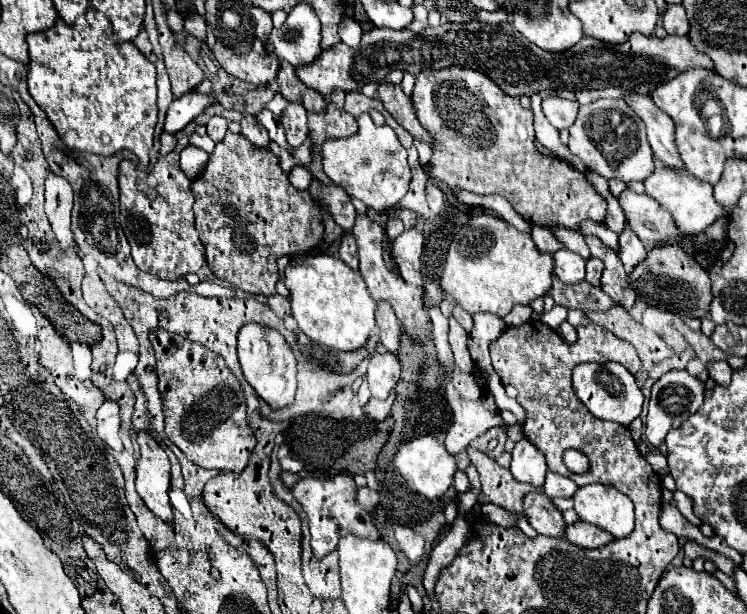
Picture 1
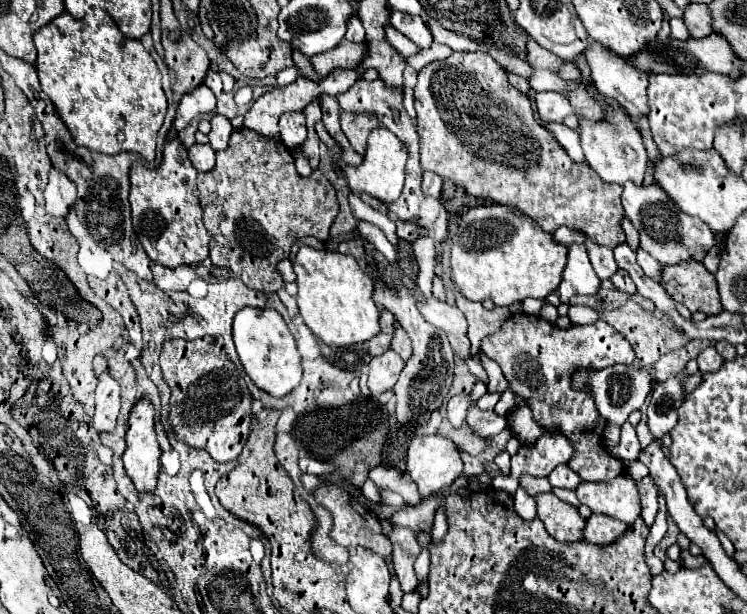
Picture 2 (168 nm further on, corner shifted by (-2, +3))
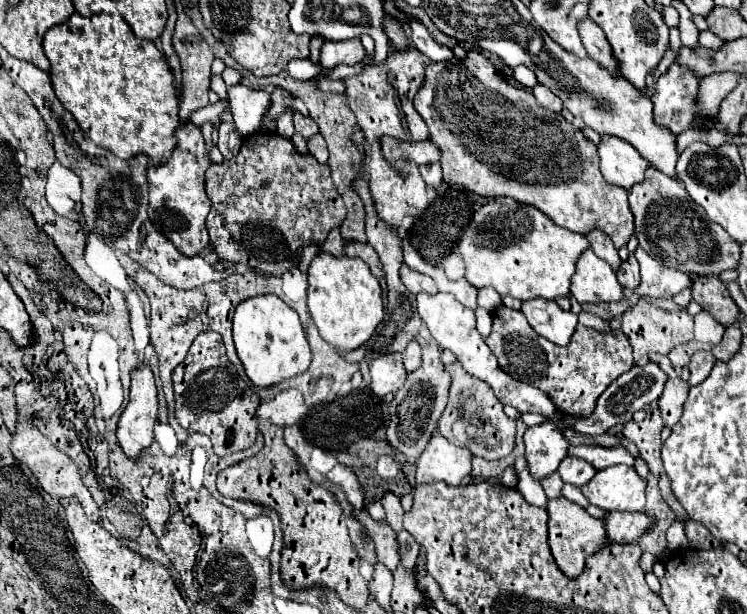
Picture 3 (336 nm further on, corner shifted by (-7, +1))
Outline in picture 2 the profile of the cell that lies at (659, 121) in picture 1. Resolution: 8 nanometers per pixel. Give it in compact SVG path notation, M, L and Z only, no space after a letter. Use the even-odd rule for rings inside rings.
M592 42L590 48L586 50L586 60L588 66L592 70L592 80L598 88L598 92L602 92L602 96L610 96L610 100L618 100L618 104L622 108L626 108L626 112L632 116L634 122L638 122L644 116L650 114L650 108L646 108L646 88L648 88L648 74L630 68L620 56L616 56L610 48Z

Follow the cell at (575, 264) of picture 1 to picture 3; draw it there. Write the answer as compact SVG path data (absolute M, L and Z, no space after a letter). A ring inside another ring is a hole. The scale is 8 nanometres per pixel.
M587 250L579 262L577 272L571 282L571 294L577 302L619 302L623 300L623 286L619 286L617 276L611 266Z

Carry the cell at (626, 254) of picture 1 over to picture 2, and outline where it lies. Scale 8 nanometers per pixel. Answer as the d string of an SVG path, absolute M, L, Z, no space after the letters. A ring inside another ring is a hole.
M638 248L638 264L640 268L644 270L646 276L650 278L660 278L660 270L662 270L662 264L658 264L648 252L644 252L642 248Z

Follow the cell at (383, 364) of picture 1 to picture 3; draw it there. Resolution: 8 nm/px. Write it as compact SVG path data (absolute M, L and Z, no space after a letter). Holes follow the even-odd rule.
M383 354L375 358L373 362L369 362L369 372L371 372L371 390L377 396L397 392L407 378L401 354Z

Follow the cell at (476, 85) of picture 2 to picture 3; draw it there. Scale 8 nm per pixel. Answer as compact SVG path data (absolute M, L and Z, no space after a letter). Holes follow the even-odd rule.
M471 50L465 60L431 62L425 72L425 84L415 96L415 108L429 126L431 140L441 148L441 168L447 184L457 184L481 196L511 196L517 202L539 208L555 224L571 232L589 234L593 228L599 228L611 236L615 248L629 242L635 226L627 190L605 182L599 170L597 146L587 142L583 130L567 122L561 114L543 110L531 92L503 80L481 52Z

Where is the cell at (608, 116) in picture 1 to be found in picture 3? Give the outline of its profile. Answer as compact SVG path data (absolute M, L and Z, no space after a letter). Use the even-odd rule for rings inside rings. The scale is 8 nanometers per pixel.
M603 136L599 144L601 174L609 184L629 190L633 184L643 182L649 162L633 148L615 136Z

